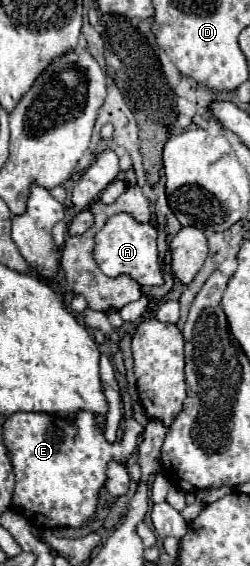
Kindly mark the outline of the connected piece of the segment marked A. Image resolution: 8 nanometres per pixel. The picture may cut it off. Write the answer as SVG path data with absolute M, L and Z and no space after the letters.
M126 212L114 214L106 220L104 228L96 234L92 256L100 266L100 270L110 278L126 274L134 278L140 286L162 286L164 260L158 254L156 238L158 238L158 230L152 222L138 222L132 214L126 214Z

